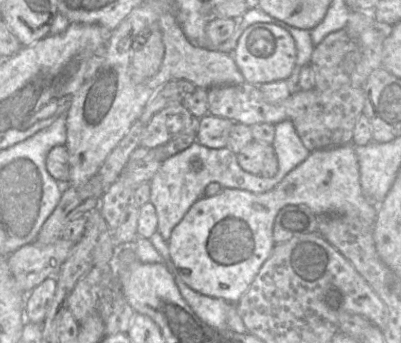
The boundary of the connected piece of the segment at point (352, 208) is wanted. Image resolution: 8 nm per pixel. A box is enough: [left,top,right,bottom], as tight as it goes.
[168,143,378,304]

